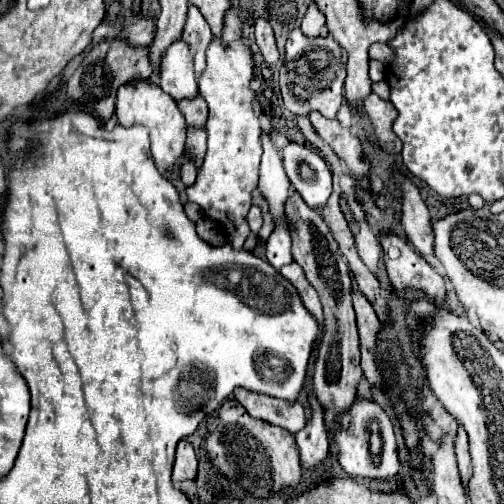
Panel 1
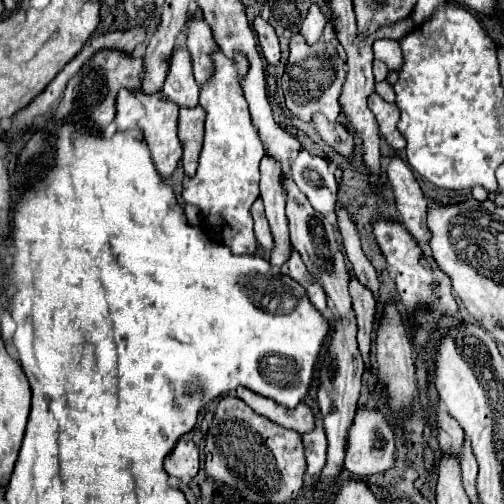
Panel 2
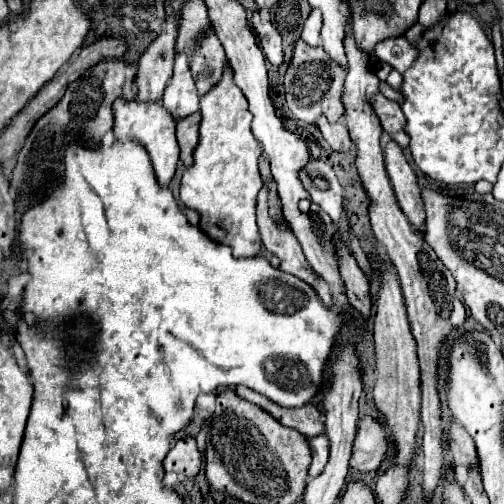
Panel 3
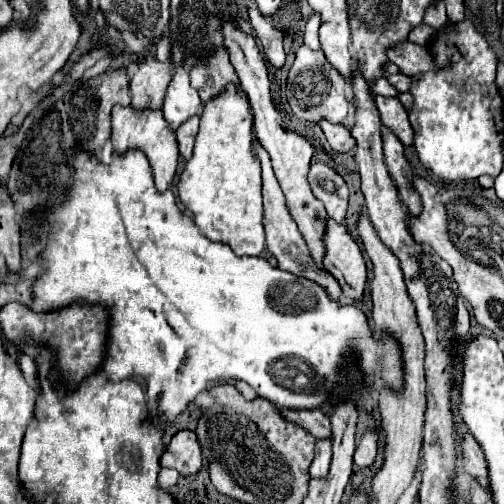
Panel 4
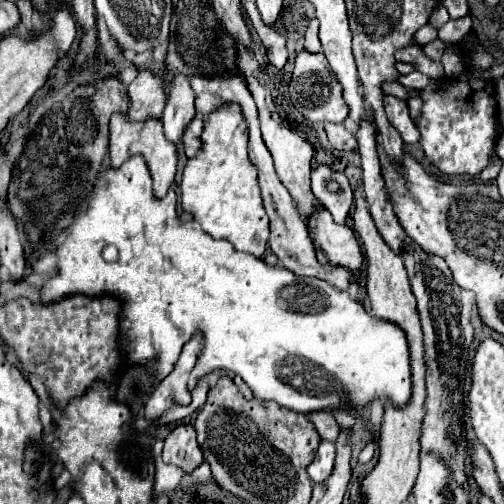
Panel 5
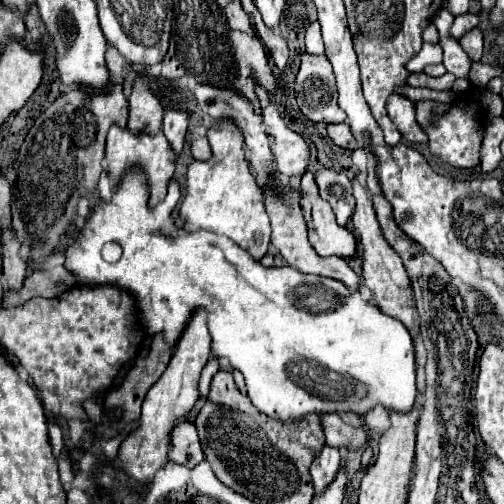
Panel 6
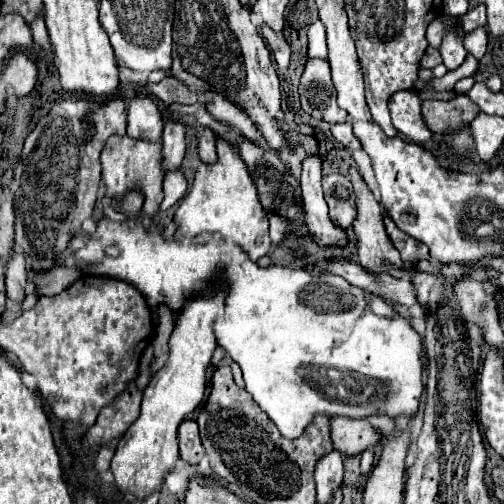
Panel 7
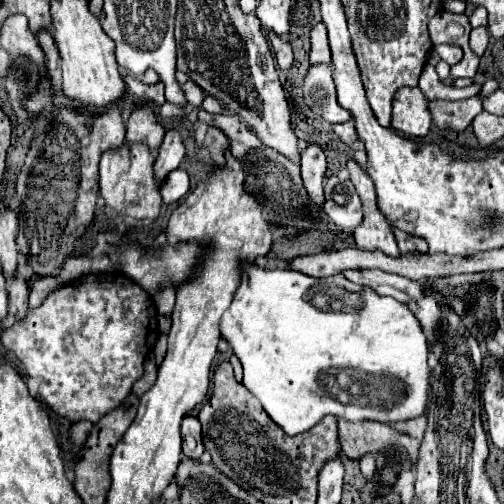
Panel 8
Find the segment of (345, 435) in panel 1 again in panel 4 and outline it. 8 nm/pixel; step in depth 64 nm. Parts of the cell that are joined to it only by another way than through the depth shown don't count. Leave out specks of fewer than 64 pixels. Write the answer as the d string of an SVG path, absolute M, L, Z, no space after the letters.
M366 430L356 446L354 454L354 464L360 468L368 468L374 464L378 454L378 432L376 430Z

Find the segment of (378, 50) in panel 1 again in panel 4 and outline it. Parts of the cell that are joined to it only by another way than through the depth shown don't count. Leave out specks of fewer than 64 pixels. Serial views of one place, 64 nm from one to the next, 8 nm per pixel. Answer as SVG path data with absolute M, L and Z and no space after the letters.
M408 40L392 44L386 50L386 56L390 62L394 62L400 72L405 75L414 75L432 68L432 58L425 46L416 46Z

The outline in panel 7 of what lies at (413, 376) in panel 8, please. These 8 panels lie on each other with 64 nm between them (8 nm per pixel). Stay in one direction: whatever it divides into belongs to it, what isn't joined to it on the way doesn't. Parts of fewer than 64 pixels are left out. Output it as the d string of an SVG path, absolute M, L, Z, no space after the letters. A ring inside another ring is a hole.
M138 190L120 196L112 208L124 214L124 220L116 222L102 218L96 232L88 238L82 250L74 254L74 262L80 270L96 276L108 276L136 286L148 300L152 308L152 320L158 324L158 308L168 306L172 316L182 310L184 300L192 296L204 296L214 286L226 286L228 294L224 298L224 314L214 320L214 334L220 348L242 368L248 394L254 402L272 418L280 428L282 436L296 438L312 422L316 414L326 416L348 416L348 418L368 418L374 414L388 414L396 418L400 414L414 416L418 412L418 400L424 392L422 386L422 362L420 362L420 336L412 328L410 320L400 316L392 304L384 302L380 296L366 296L364 290L348 284L340 276L332 274L310 274L306 270L268 266L262 268L248 258L248 254L222 234L198 234L194 238L166 240L162 236L164 228L152 224L144 228L142 212L144 196ZM116 244L120 248L118 258L104 256L104 248Z

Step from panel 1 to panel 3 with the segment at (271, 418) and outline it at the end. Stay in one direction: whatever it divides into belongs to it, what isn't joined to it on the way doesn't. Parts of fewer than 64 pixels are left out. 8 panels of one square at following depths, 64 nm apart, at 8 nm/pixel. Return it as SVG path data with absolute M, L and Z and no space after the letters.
M238 386L236 394L242 396L244 400L248 400L248 402L260 406L262 410L266 410L280 424L284 424L288 428L294 428L300 434L308 436L308 438L310 436L318 436L320 432L324 432L324 422L322 422L320 410L316 406L312 406L312 404L304 404L302 408L284 408L284 406L274 404L266 396L262 396L262 394L246 388L246 386Z

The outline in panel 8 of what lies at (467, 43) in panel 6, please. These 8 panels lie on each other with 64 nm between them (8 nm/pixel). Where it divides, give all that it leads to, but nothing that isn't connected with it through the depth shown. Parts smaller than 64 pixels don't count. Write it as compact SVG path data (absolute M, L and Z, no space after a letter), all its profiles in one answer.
M484 26L474 28L470 32L470 48L474 50L474 54L482 56L486 52L486 46L488 46L488 30Z

